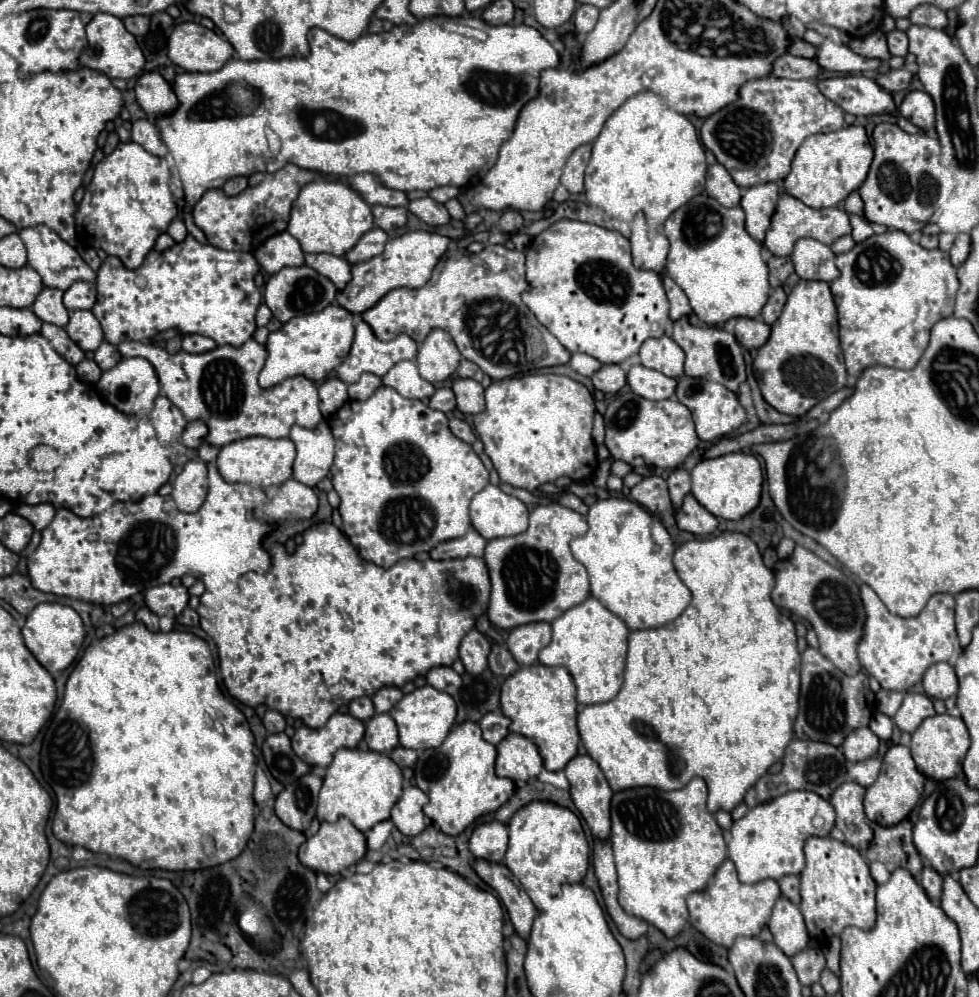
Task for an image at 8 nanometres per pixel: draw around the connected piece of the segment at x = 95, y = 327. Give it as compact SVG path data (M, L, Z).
M74 310L64 330L82 350L96 350L104 340L102 328L90 310Z

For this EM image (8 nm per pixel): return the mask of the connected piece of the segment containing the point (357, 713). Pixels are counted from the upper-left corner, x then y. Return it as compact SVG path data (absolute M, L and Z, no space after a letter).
M362 696L362 698L356 698L354 702L350 702L350 714L362 722L370 720L376 712L374 712L374 704L368 696Z

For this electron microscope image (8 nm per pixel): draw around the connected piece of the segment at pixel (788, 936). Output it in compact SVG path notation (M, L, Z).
M780 896L774 904L768 928L774 936L774 944L786 956L794 956L808 946L808 932L804 926L802 912L784 896Z

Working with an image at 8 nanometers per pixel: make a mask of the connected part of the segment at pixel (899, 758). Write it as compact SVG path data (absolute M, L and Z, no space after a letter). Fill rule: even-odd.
M892 746L882 762L882 776L866 788L864 796L864 812L870 822L878 822L882 826L894 826L894 822L902 822L916 806L924 790L924 776L916 770L916 764L906 746Z

